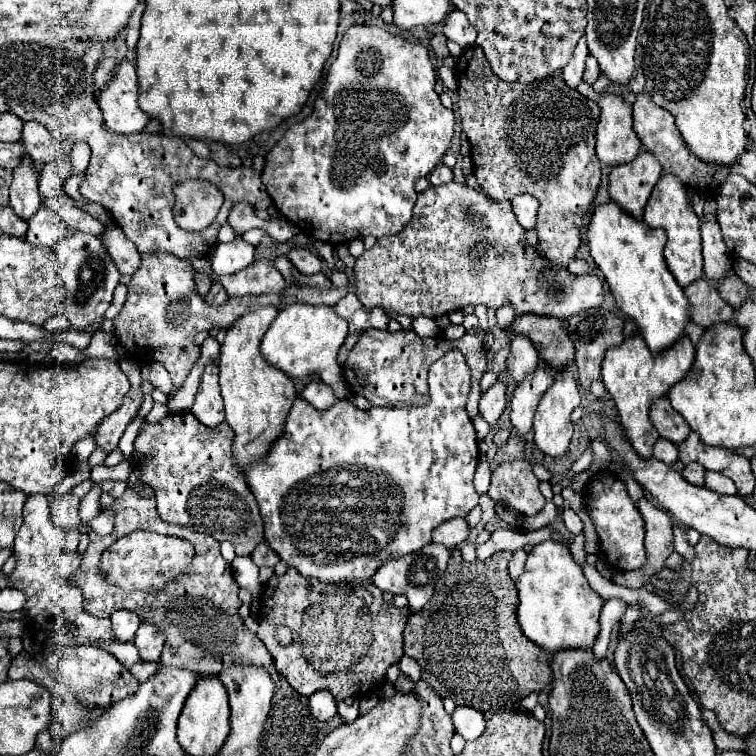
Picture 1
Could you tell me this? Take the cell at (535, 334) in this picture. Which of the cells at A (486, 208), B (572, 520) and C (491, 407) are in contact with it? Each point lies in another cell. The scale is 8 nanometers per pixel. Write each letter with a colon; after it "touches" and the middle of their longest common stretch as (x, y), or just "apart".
A: touches (541, 316)
B: apart
C: apart

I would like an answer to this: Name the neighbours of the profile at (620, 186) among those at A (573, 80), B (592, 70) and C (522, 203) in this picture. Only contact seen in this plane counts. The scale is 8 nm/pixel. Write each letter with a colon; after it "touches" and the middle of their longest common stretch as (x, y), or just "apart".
A: apart
B: apart
C: apart

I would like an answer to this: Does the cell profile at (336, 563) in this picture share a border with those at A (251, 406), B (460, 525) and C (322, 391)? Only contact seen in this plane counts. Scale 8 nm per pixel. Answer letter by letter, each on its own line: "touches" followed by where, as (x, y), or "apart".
A: touches (276, 437)
B: touches (443, 522)
C: touches (314, 406)

